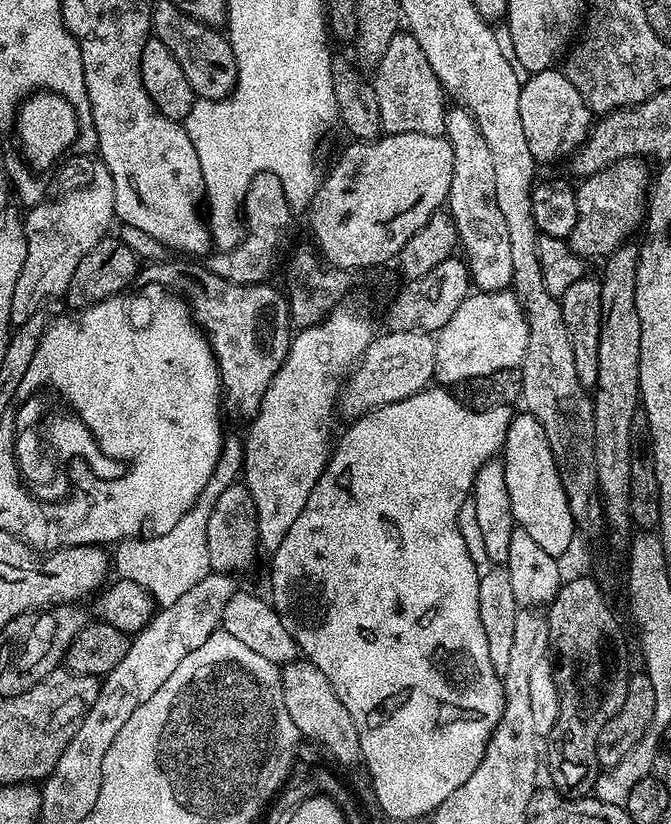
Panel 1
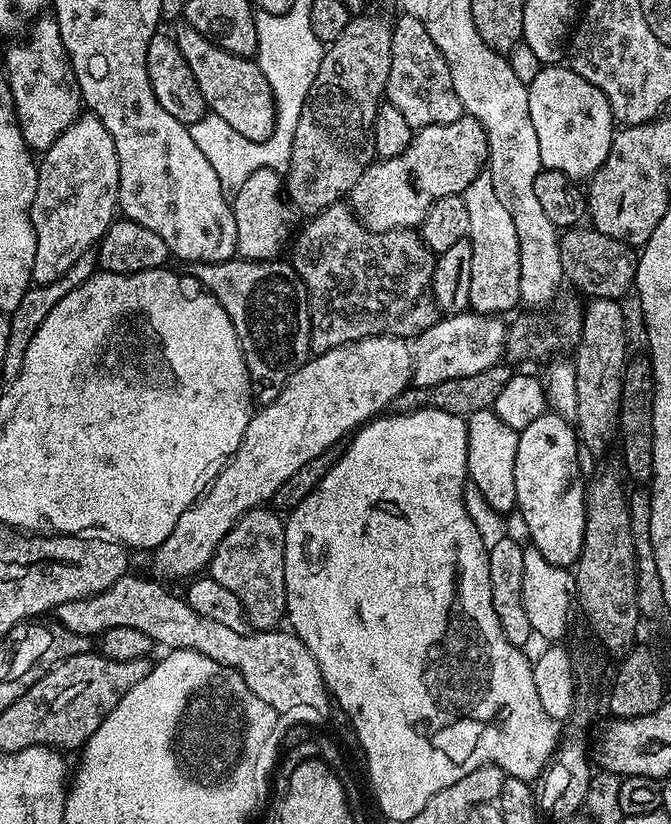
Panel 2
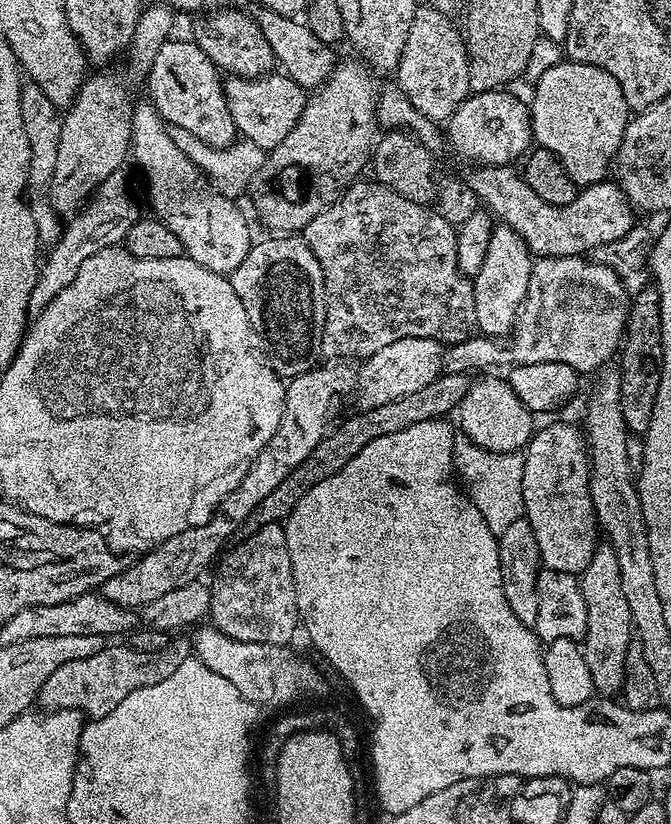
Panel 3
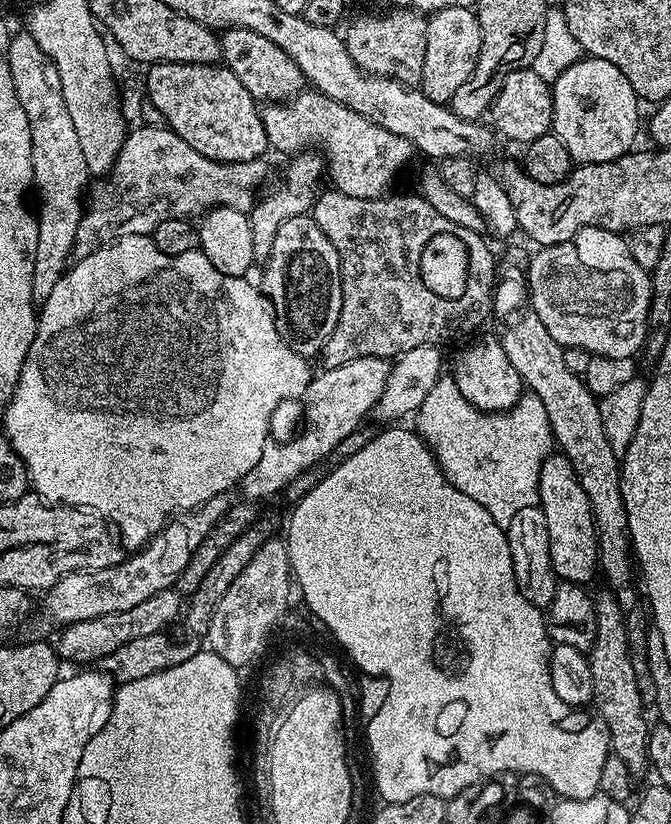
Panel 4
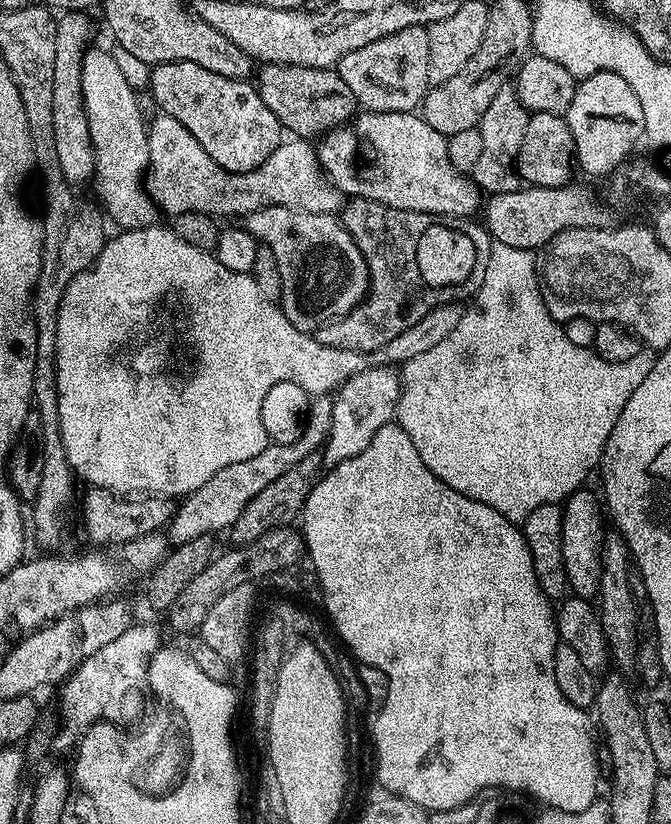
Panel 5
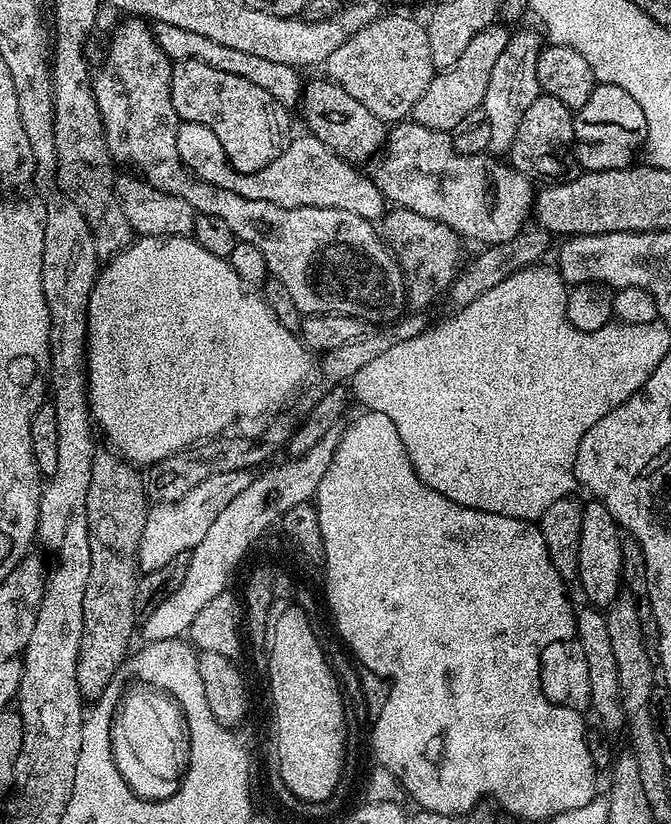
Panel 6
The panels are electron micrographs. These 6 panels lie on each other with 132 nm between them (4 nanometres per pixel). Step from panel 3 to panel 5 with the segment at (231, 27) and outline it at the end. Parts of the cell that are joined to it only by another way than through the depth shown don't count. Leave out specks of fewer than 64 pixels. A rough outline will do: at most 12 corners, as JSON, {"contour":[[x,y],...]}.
{"contour":[[265,64],[254,83],[281,129],[323,137],[358,112],[332,68]]}

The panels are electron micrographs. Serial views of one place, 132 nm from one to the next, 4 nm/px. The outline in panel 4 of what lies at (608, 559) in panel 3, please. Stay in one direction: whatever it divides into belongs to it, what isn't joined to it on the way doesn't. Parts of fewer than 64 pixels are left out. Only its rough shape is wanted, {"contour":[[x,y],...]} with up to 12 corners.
{"contour":[[595,593],[587,653],[592,704],[610,752],[649,771],[646,705],[631,665],[625,609]]}

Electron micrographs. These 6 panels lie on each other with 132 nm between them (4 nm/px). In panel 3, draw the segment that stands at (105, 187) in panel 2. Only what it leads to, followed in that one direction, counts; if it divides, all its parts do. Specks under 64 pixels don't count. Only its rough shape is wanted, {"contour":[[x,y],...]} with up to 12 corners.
{"contour":[[100,70],[63,113],[50,203],[80,211],[121,171],[134,99]]}

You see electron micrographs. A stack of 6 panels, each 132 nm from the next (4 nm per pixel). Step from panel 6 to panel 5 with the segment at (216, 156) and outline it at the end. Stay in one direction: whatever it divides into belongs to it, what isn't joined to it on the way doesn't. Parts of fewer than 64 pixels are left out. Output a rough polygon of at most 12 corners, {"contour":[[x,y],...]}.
{"contour":[[170,114],[151,117],[147,199],[169,217],[346,203],[307,139],[227,172]]}

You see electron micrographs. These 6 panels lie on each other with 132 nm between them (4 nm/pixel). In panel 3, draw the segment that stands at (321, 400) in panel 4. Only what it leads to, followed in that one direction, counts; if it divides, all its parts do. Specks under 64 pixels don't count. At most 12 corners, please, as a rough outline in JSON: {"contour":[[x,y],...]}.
{"contour":[[398,338],[363,361],[369,408],[430,386],[445,345]]}

